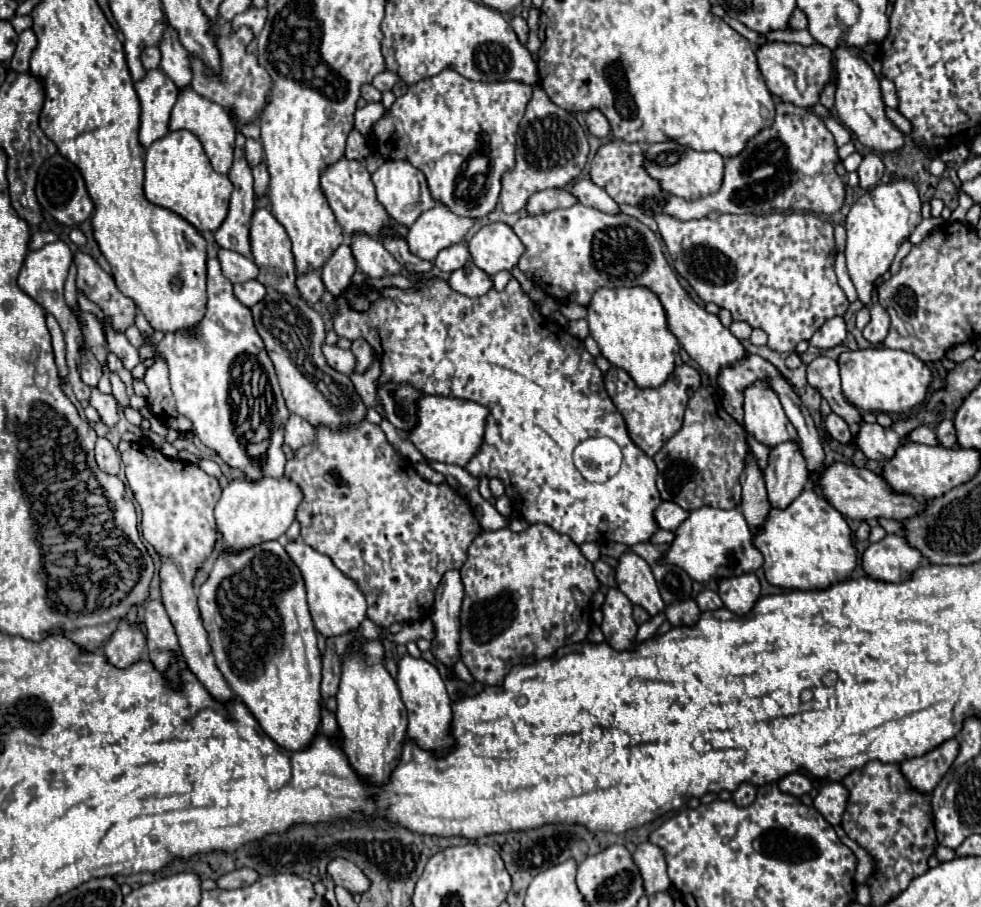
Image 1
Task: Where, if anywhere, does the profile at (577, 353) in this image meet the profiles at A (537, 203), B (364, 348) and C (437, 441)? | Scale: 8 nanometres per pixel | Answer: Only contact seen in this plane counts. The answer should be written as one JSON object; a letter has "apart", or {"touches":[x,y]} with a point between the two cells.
{"A":"apart","B":{"touches":[369,345]},"C":{"touches":[471,401]}}

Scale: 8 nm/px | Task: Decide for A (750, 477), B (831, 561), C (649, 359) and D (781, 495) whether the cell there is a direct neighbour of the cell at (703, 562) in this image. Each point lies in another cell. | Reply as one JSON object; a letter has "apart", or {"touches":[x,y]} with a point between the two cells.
{"A":{"touches":[745,519]},"B":{"touches":[758,549]},"C":"apart","D":"apart"}

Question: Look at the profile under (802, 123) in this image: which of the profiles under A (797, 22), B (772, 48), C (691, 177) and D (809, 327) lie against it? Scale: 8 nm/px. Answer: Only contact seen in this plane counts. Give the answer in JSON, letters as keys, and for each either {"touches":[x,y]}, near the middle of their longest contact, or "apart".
{"A":"apart","B":{"touches":[792,103]},"C":{"touches":[706,195]},"D":{"touches":[731,213]}}

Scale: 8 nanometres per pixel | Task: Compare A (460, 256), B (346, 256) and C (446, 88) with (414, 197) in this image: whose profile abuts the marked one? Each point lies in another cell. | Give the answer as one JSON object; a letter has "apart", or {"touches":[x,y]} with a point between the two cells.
{"A":"apart","B":"apart","C":{"touches":[421,171]}}

